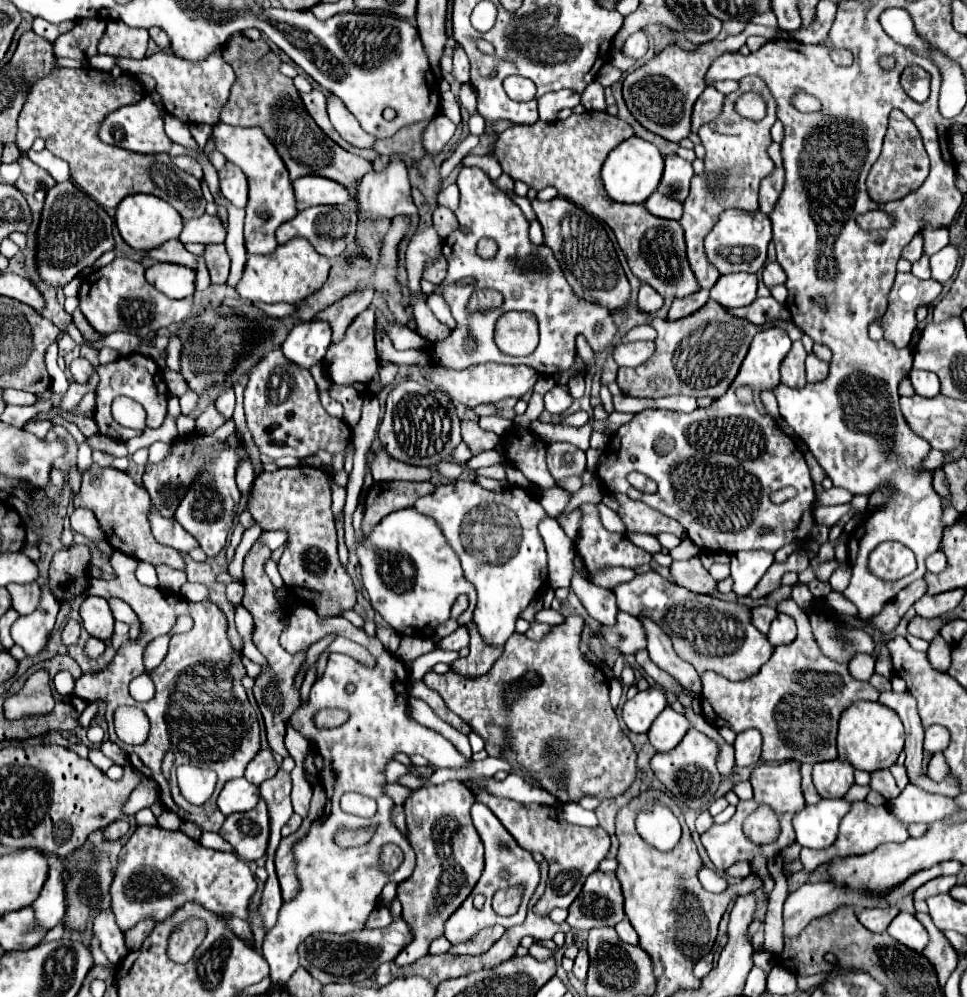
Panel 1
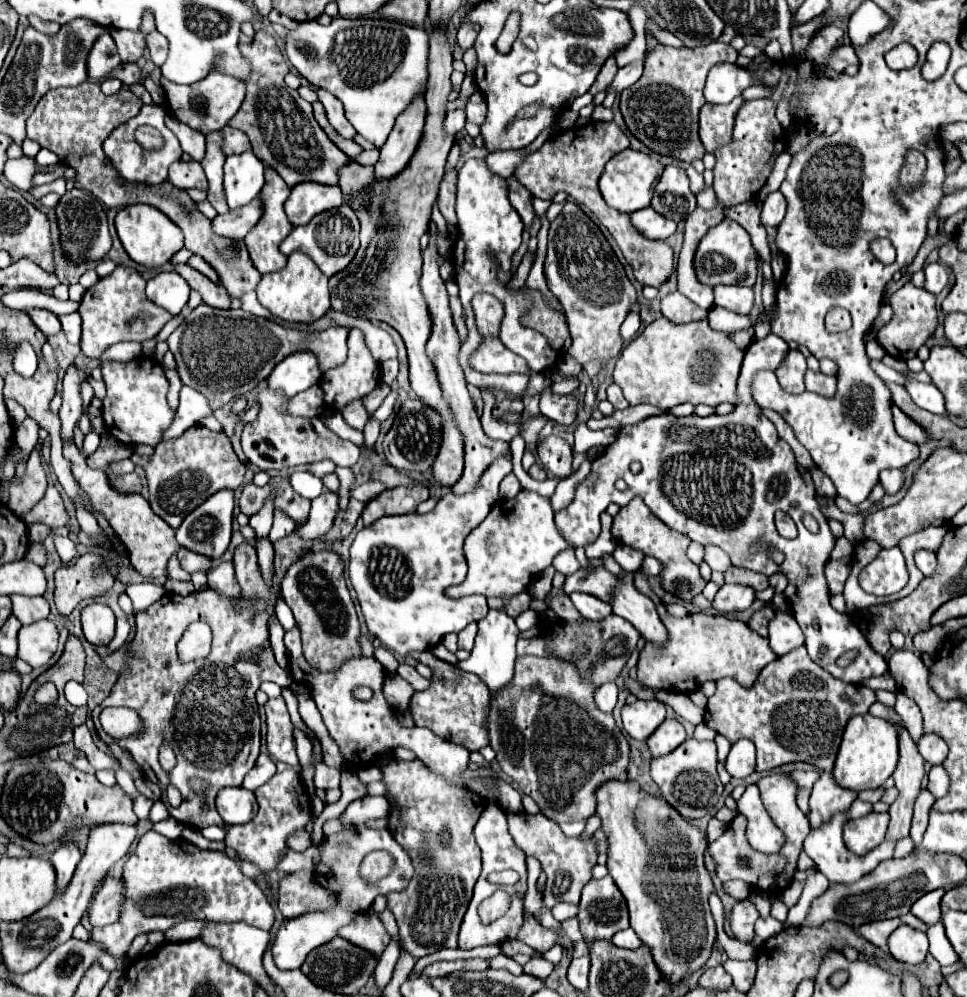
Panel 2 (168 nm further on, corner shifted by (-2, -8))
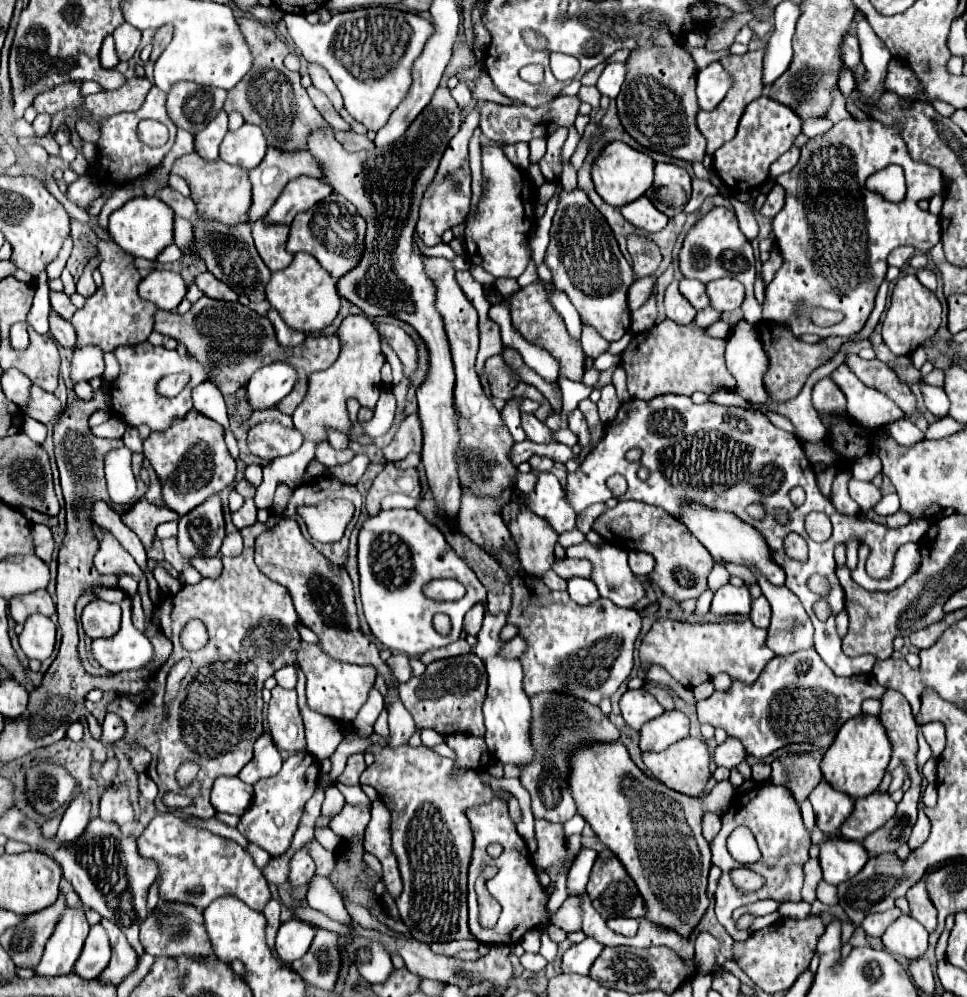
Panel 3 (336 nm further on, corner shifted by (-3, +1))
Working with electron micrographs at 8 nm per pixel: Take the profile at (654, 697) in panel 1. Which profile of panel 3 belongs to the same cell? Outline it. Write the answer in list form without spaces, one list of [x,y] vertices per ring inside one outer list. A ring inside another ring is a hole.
[[[644,688],[640,690],[626,690],[620,698],[620,710],[626,724],[634,730],[640,730],[648,720],[658,718],[664,708],[656,702],[654,696],[650,696]]]

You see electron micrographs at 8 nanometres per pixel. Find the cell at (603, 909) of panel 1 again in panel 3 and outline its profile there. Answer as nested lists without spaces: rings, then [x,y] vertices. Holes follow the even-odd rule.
[[[602,850],[590,872],[588,896],[602,918],[642,918],[644,904],[624,866],[610,850]]]

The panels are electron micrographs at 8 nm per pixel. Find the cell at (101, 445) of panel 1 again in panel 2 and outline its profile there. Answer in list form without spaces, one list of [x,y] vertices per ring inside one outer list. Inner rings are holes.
[[[203,425],[187,429],[181,437],[161,441],[151,457],[132,457],[132,461],[145,469],[151,509],[173,529],[177,529],[183,517],[187,517],[187,513],[197,509],[213,493],[221,489],[235,491],[243,483],[245,475],[245,465],[237,459],[229,437],[225,433],[209,431]]]

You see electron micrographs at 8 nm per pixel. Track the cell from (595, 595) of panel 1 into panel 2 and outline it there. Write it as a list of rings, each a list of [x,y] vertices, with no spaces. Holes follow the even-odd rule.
[[[571,593],[569,597],[571,597],[575,609],[589,621],[601,621],[603,617],[607,617],[611,613],[611,607],[605,601],[591,597],[587,593]]]

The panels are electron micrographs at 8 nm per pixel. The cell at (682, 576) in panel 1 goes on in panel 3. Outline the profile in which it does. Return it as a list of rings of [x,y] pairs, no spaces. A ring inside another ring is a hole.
[[[618,502],[616,508],[606,510],[594,524],[594,530],[608,542],[622,546],[626,550],[650,552],[656,560],[656,568],[648,578],[656,582],[670,598],[688,600],[698,598],[706,590],[706,576],[710,574],[714,562],[708,556],[708,550],[676,520],[666,514],[662,508],[648,506],[644,502]]]

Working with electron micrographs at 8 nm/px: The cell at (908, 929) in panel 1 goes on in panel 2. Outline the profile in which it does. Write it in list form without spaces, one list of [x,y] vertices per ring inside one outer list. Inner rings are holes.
[[[899,925],[889,935],[887,947],[889,947],[889,955],[895,961],[901,961],[907,965],[917,965],[917,963],[925,961],[929,941],[923,931],[911,929],[909,925]]]

